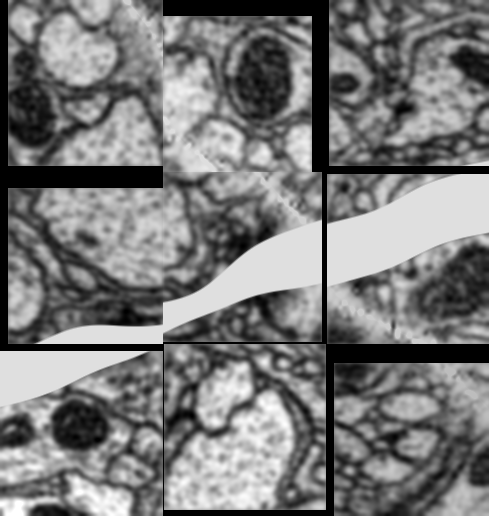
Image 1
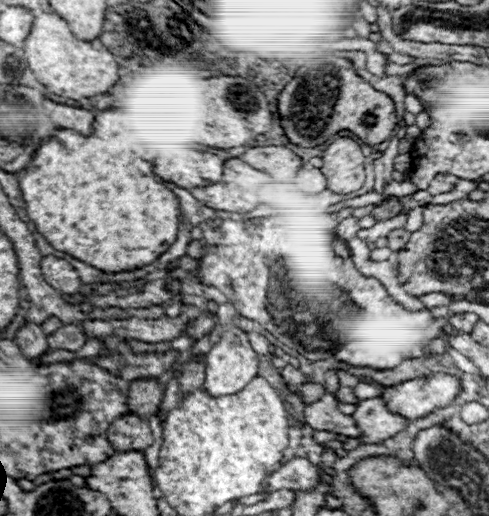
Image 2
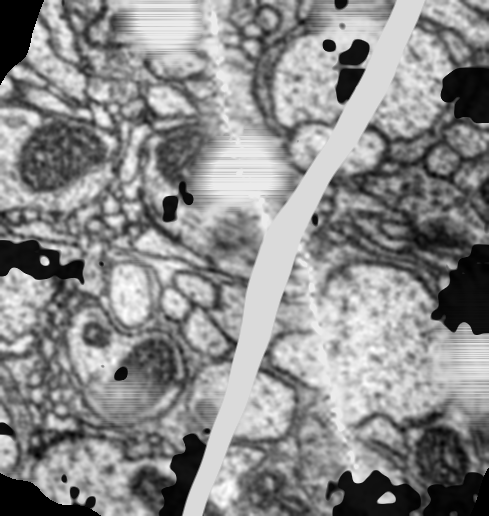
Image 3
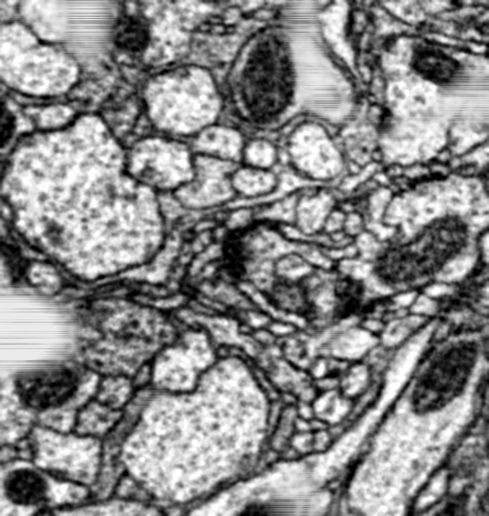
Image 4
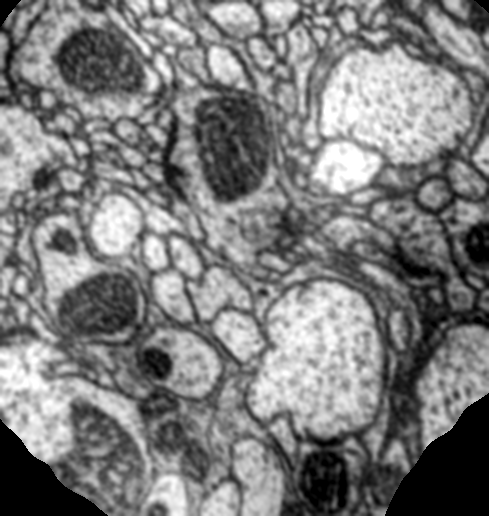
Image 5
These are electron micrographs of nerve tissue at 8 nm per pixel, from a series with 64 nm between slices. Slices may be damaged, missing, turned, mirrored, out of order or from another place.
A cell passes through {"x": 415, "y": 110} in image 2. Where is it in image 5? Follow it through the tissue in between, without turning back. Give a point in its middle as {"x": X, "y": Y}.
{"x": 6, "y": 223}

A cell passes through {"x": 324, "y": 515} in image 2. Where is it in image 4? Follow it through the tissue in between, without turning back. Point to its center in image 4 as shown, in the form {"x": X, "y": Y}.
{"x": 319, "y": 506}

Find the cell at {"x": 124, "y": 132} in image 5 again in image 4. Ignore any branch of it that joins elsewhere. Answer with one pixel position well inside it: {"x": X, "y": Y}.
{"x": 355, "y": 224}

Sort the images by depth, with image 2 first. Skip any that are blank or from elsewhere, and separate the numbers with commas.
2, 5, 3, 1, 4

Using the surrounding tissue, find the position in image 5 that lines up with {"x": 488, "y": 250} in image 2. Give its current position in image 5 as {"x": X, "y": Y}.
{"x": 79, "y": 40}

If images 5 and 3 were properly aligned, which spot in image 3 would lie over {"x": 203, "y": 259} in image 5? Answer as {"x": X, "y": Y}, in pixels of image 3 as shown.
{"x": 213, "y": 285}

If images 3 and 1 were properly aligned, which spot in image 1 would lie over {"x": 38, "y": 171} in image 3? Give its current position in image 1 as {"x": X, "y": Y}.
{"x": 482, "y": 261}

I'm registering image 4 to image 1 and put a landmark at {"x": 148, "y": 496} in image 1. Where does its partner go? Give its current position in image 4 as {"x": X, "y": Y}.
{"x": 115, "y": 436}

